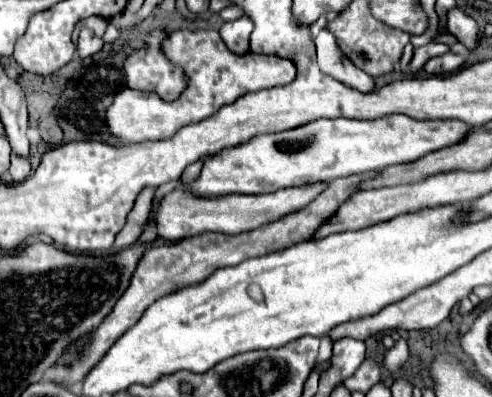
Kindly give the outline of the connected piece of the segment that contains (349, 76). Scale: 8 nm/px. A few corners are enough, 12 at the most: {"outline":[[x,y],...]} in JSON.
{"outline":[[328,30],[316,36],[324,74],[360,90],[374,90],[372,76],[336,48]]}

